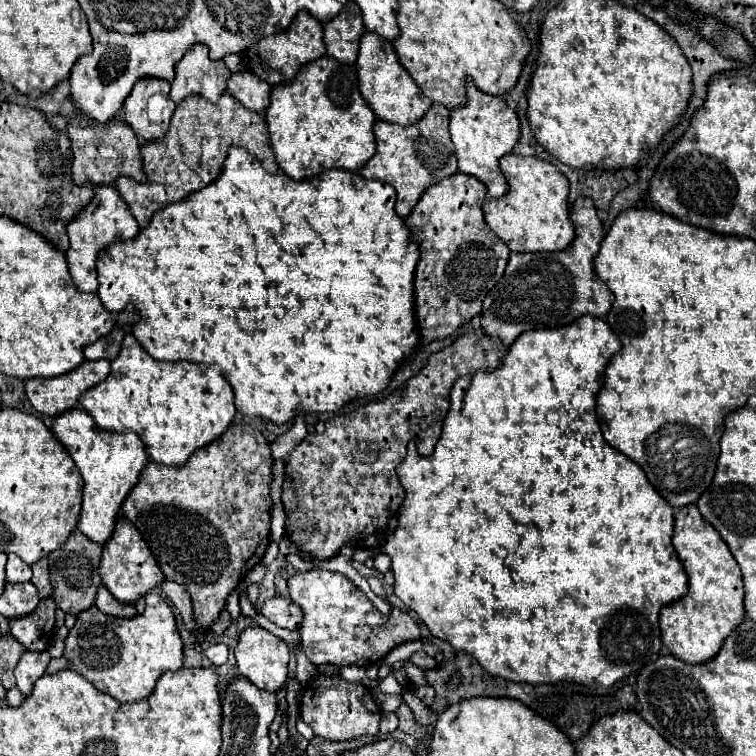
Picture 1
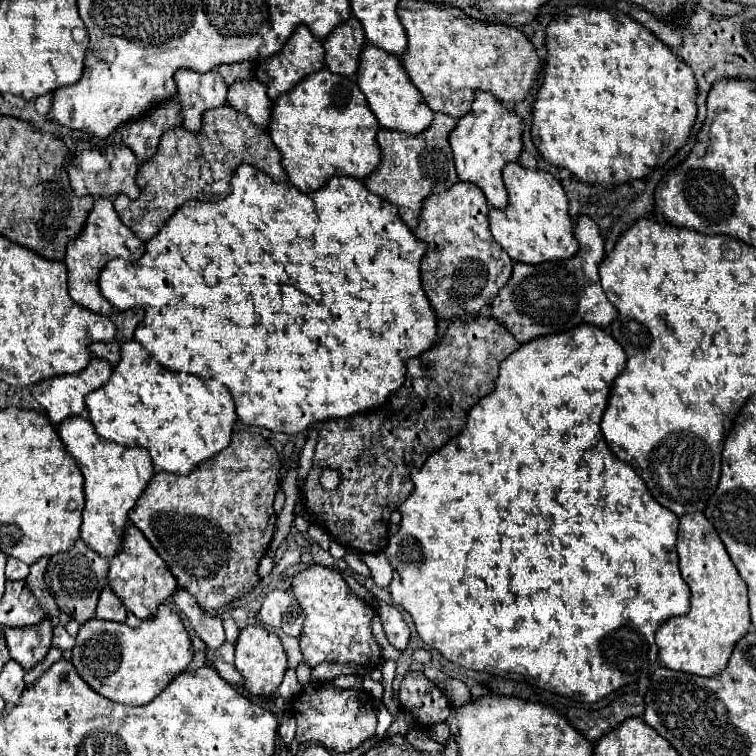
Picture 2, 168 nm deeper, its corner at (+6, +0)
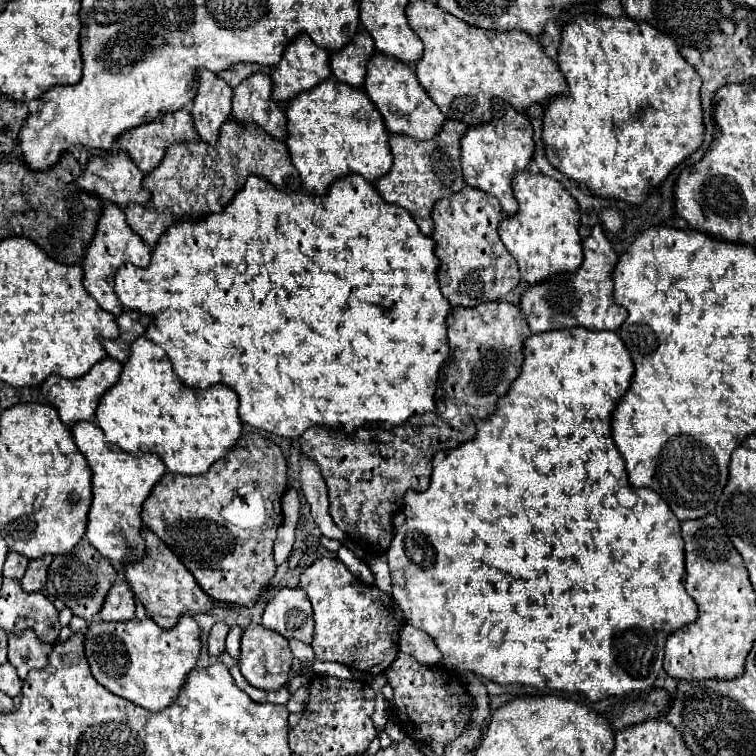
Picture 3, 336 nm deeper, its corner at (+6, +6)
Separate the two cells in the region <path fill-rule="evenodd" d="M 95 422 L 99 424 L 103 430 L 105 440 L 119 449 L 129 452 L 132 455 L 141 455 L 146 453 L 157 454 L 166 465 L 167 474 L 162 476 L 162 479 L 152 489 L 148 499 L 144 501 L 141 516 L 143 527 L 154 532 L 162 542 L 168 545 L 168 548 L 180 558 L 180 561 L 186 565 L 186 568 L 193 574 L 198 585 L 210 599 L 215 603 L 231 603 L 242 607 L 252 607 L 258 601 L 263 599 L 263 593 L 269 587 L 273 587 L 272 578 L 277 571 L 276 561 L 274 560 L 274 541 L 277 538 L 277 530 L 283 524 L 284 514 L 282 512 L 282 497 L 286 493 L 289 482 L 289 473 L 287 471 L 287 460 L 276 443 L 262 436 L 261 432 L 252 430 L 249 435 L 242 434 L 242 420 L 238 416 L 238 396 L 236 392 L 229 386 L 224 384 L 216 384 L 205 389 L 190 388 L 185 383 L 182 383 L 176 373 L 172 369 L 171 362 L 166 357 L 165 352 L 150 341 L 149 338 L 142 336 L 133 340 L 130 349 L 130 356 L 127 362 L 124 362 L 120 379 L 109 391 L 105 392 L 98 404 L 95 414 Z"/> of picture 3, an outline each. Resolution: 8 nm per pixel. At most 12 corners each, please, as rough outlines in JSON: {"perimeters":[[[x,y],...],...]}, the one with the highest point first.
{"perimeters":[[[133,340],[95,422],[108,443],[204,474],[243,435],[236,392],[188,387]],[[252,430],[143,527],[215,603],[273,587],[287,460]]]}

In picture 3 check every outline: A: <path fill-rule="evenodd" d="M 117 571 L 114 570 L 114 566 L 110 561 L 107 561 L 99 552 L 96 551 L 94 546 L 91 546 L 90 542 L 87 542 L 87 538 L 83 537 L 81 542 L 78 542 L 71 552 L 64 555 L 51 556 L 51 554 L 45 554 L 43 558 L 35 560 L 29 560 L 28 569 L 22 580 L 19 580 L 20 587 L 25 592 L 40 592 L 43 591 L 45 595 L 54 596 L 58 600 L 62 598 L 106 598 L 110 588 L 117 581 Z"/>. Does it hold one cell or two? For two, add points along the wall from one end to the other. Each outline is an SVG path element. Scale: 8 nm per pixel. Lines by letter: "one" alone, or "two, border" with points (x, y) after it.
A: two, border (53, 557), (47, 570), (47, 585), (44, 591)

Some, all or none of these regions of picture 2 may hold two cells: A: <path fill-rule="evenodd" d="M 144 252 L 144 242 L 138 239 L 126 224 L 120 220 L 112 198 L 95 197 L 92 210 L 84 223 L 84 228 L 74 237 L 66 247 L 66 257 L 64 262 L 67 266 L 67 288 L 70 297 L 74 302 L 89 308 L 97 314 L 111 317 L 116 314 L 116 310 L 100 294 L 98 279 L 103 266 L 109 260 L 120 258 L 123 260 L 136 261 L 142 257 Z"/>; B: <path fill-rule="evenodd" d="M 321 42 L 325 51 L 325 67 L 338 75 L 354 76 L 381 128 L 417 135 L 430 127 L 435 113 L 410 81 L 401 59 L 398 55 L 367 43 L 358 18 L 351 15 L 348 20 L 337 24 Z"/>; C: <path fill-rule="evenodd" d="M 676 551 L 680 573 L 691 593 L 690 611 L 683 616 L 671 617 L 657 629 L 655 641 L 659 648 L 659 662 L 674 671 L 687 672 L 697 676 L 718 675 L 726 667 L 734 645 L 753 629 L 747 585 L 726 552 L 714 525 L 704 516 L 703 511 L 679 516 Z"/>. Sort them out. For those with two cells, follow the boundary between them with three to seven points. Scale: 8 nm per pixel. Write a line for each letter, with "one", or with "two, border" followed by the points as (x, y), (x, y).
A: one
B: two, border (366, 42), (358, 55), (358, 64), (354, 75)
C: one

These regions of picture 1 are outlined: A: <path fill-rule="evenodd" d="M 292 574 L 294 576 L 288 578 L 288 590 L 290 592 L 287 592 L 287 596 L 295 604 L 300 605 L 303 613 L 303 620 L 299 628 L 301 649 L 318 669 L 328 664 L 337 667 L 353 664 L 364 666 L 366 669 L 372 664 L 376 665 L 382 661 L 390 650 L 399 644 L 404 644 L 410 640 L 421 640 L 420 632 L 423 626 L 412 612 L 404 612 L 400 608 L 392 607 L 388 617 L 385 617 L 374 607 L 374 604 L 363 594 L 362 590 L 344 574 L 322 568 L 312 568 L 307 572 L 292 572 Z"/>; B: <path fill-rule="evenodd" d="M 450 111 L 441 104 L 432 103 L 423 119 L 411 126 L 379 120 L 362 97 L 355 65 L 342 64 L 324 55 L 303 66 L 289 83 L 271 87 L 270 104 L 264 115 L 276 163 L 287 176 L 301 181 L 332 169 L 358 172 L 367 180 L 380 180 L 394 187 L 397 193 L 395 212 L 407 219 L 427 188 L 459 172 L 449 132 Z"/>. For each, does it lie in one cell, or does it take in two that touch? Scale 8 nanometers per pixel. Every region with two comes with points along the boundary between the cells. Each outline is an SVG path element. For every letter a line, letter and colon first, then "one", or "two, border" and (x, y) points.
A: one
B: two, border (377, 119), (373, 126), (375, 152), (358, 172)

